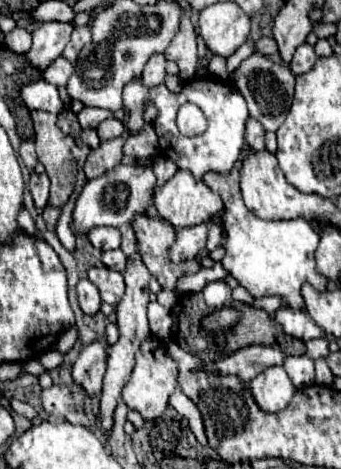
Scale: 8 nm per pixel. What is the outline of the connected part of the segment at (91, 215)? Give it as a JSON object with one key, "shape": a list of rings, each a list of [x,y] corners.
{"shape":[[[116,165],[112,171],[106,171],[102,177],[88,181],[80,193],[74,213],[72,213],[72,231],[88,233],[92,227],[110,225],[122,231],[122,251],[132,257],[136,253],[132,219],[136,213],[146,213],[152,205],[152,193],[156,189],[156,175],[150,167],[140,165]]]}

